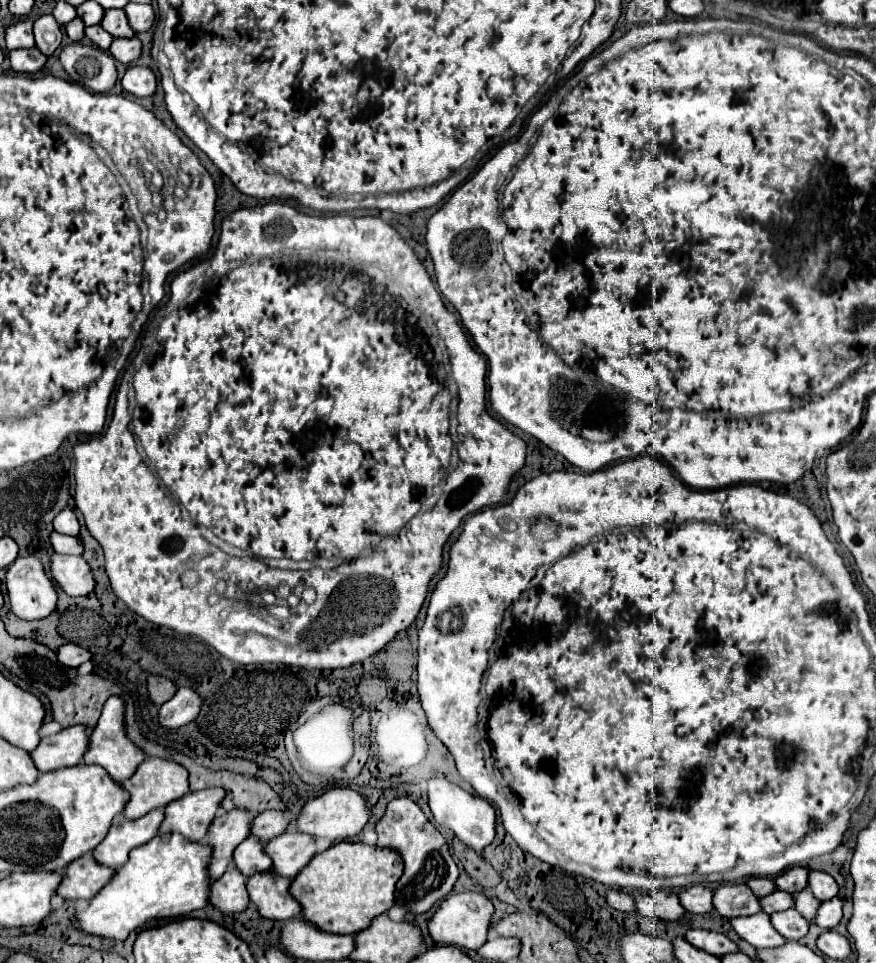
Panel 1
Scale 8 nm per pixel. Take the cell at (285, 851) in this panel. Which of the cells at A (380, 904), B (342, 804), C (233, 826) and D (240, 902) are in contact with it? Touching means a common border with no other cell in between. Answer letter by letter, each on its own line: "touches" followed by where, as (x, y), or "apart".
A: touches (304, 865)
B: touches (303, 833)
C: apart
D: apart

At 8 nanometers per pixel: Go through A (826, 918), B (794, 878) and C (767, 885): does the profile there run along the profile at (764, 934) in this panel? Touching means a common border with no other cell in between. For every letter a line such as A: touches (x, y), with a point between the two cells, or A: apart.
A: apart
B: apart
C: apart

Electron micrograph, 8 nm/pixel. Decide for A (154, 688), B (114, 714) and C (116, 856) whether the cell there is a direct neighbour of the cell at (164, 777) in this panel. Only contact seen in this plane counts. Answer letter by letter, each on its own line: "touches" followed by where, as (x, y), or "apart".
A: apart
B: touches (134, 771)
C: touches (141, 816)

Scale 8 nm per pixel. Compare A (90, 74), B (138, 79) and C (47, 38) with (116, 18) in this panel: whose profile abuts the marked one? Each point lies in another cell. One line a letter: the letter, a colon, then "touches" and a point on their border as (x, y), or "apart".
A: apart
B: apart
C: apart

